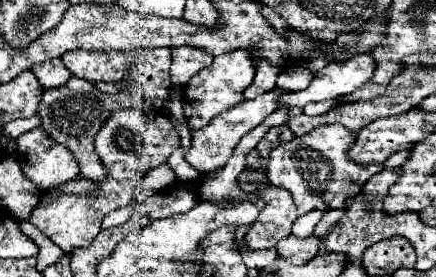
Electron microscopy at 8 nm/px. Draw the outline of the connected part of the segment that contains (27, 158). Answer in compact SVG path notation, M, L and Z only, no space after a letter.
M40 128L22 134L16 146L24 174L40 190L54 188L58 184L74 180L80 174L74 154L66 146L54 142Z

